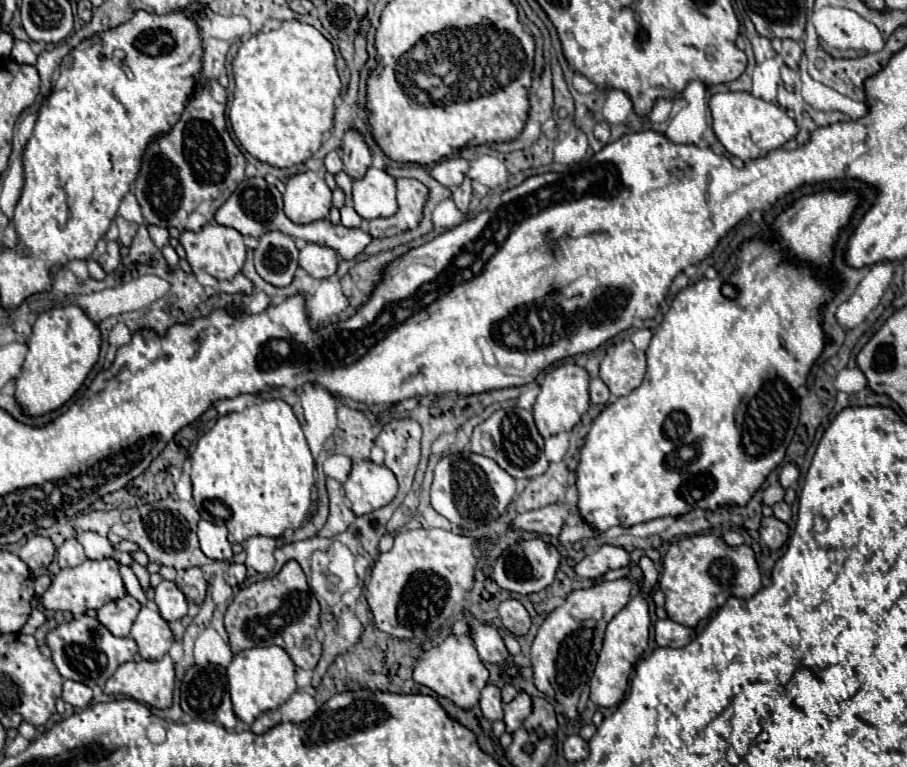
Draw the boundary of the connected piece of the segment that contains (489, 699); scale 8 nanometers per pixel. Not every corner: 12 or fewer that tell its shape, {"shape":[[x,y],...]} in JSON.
{"shape":[[486,685],[480,707],[486,719],[504,717],[500,689]]}

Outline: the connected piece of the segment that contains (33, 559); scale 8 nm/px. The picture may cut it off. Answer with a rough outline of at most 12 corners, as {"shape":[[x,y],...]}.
{"shape":[[32,535],[18,557],[34,571],[48,567],[54,545],[48,537]]}

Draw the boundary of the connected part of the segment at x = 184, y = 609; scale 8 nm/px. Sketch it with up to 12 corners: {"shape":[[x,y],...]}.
{"shape":[[172,583],[156,587],[154,603],[170,623],[188,613],[184,593]]}

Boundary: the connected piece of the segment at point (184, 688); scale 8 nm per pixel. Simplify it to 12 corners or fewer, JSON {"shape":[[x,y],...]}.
{"shape":[[190,667],[180,707],[192,719],[234,729],[226,669]]}

